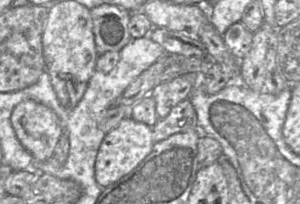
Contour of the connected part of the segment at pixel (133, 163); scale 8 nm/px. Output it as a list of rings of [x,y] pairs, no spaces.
[[[128,115],[119,125],[105,135],[95,161],[95,180],[100,187],[106,188],[133,171],[152,151],[152,127],[133,120]]]

